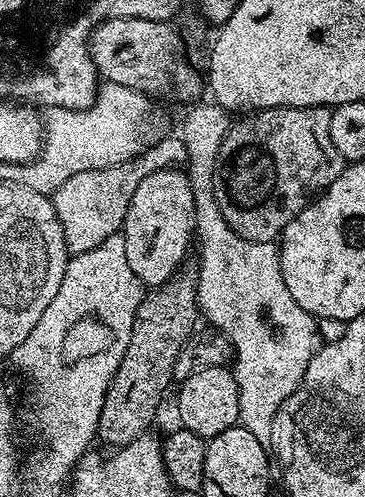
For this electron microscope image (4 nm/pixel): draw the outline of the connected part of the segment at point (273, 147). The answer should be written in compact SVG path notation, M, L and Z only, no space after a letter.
M324 106L266 107L263 111L253 111L244 114L232 122L231 127L227 131L225 141L221 141L219 165L215 168L213 185L215 186L217 205L221 208L221 217L225 217L225 221L229 221L229 229L233 229L233 233L237 233L249 241L257 241L258 243L269 243L278 240L282 236L285 225L289 225L289 221L293 221L293 217L297 217L297 213L301 213L301 209L305 209L316 195L322 195L325 188L333 185L333 181L337 181L337 177L343 172L345 160L341 157L341 153L337 153L337 148L333 146L333 140L329 138L330 116L330 110Z

